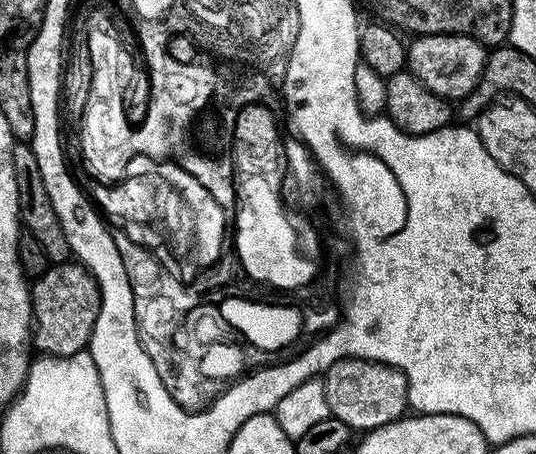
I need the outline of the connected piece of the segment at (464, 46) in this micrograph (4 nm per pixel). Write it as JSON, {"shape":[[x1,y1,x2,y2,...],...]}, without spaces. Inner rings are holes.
{"shape":[[417,35,406,47,406,70,430,93,445,101,465,99,480,83,486,48,469,35]]}

